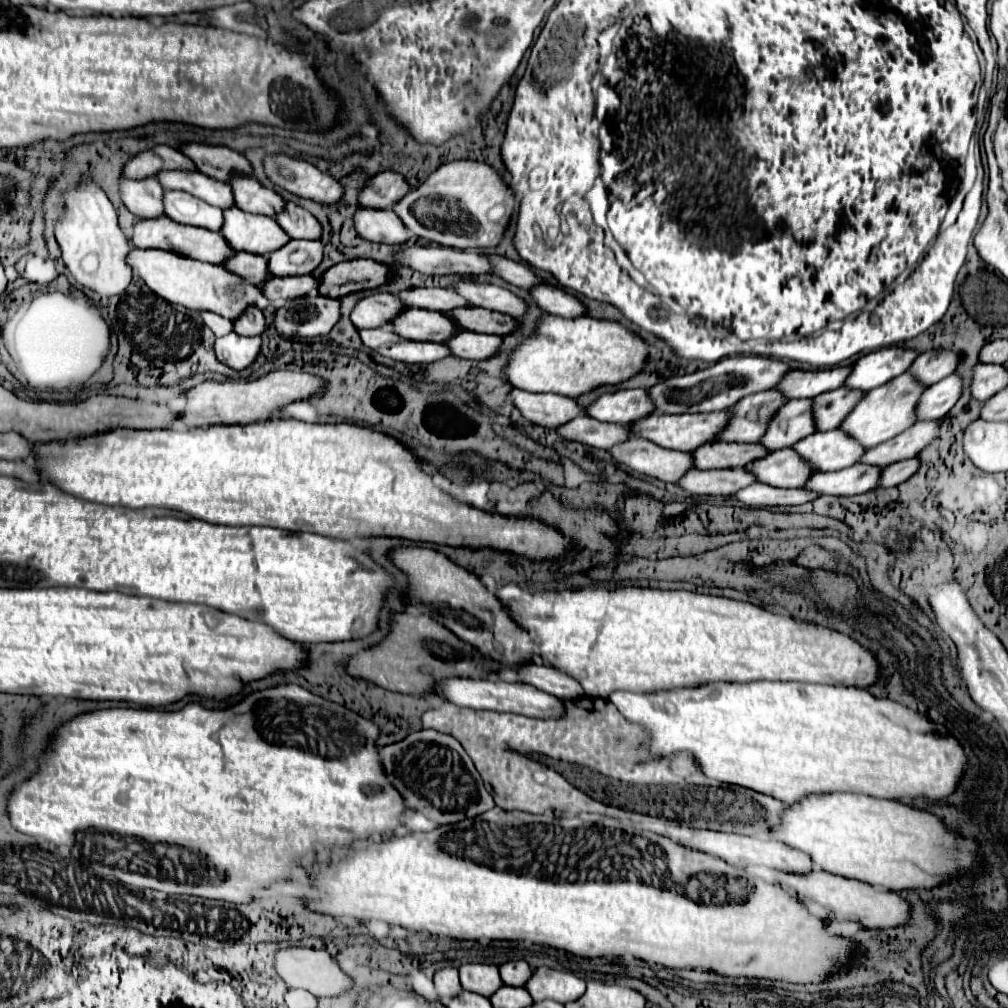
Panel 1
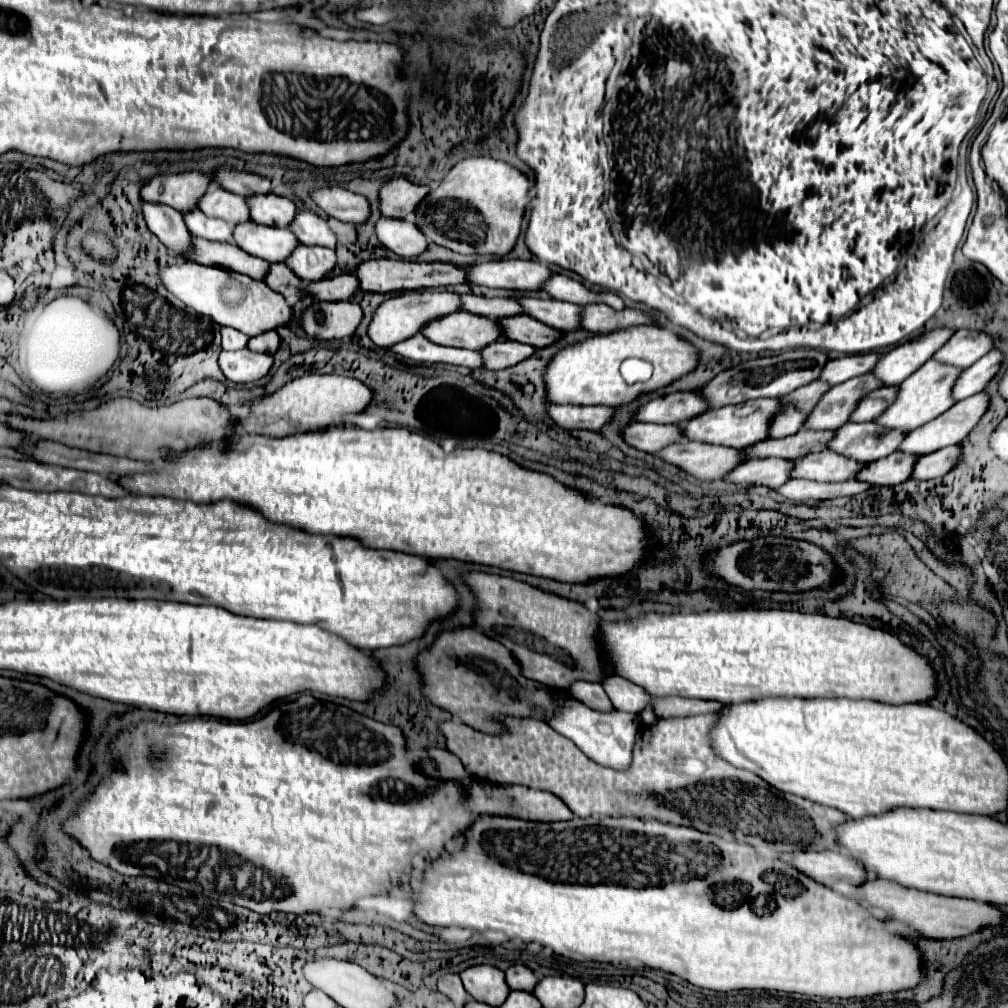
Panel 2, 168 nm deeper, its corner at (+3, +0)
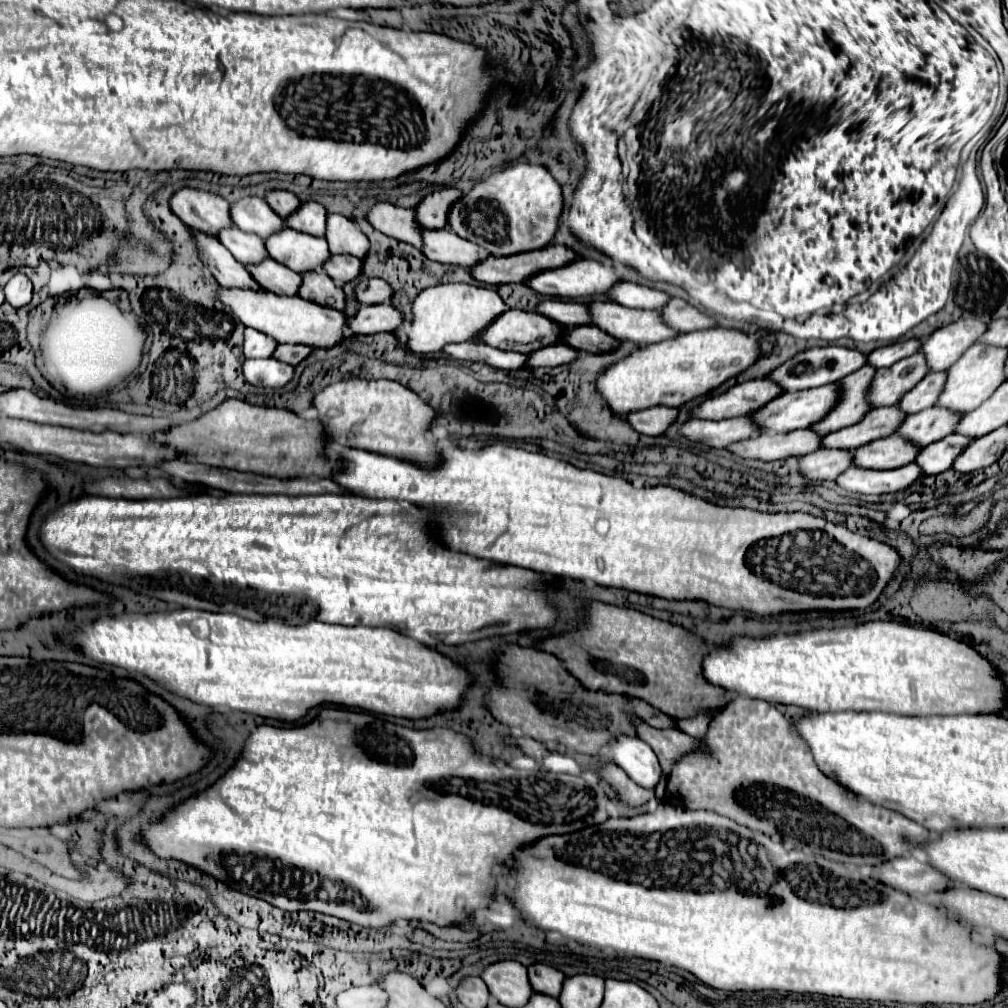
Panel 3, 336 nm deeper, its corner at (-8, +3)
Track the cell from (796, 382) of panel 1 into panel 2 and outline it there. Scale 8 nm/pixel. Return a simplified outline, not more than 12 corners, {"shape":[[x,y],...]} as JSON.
{"shape":[[880,353],[832,359],[820,379],[830,385],[872,371]]}

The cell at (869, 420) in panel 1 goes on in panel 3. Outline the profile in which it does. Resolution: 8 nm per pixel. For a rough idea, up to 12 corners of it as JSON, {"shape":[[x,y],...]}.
{"shape":[[971,346],[935,402],[965,414],[1005,380],[1007,348]]}

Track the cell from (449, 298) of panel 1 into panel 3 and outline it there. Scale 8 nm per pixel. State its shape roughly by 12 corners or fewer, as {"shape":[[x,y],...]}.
{"shape":[[541,300],[541,316],[565,326],[589,324],[583,304]]}

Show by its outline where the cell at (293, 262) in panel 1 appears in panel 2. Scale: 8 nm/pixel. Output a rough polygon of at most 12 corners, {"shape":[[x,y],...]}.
{"shape":[[300,245],[288,259],[300,279],[324,279],[336,251]]}

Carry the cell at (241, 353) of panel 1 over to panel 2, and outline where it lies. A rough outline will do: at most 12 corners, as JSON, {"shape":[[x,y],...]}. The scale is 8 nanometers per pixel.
{"shape":[[248,349],[220,353],[220,369],[232,383],[268,375],[272,355]]}

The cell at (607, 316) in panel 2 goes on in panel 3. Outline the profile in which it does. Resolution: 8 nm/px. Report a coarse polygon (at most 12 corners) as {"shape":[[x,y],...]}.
{"shape":[[671,298],[661,312],[677,332],[715,326],[709,314]]}

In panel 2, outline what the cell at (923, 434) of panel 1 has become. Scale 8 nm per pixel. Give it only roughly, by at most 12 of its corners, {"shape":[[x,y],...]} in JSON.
{"shape":[[986,391],[914,429],[900,451],[960,445],[990,407]]}

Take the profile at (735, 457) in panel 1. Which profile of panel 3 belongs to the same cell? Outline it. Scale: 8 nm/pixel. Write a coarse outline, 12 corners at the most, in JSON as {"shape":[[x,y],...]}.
{"shape":[[873,408],[857,424],[829,432],[821,448],[853,450],[891,436],[905,414]]}

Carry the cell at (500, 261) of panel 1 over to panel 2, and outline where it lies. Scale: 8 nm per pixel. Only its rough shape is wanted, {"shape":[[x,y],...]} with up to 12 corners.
{"shape":[[564,275],[544,285],[554,299],[626,307],[616,293],[586,289]]}

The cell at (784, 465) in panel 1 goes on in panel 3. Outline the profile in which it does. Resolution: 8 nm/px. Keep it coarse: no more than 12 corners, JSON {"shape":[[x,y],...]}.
{"shape":[[899,436],[855,448],[855,468],[893,470],[921,448]]}

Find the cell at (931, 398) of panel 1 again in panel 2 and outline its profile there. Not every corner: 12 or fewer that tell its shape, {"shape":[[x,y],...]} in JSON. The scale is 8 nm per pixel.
{"shape":[[992,349],[956,381],[954,399],[984,391],[1002,369],[1002,351]]}

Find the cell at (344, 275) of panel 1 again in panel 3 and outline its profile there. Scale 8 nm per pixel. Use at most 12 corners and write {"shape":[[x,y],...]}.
{"shape":[[563,246],[487,256],[469,274],[485,284],[523,282],[575,260]]}

